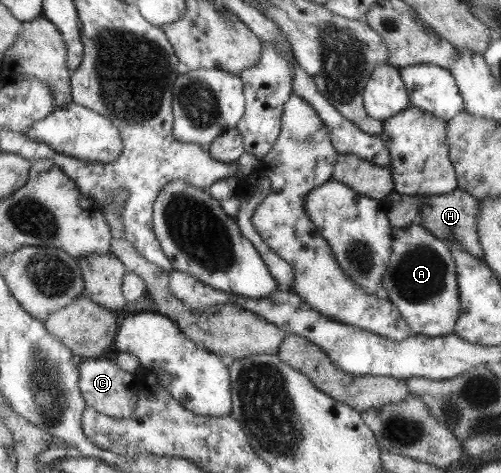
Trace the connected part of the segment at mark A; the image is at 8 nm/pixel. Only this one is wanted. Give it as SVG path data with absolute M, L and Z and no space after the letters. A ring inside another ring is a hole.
M417 222L392 230L392 256L383 277L383 293L398 308L415 335L440 337L455 333L461 301L449 244Z

